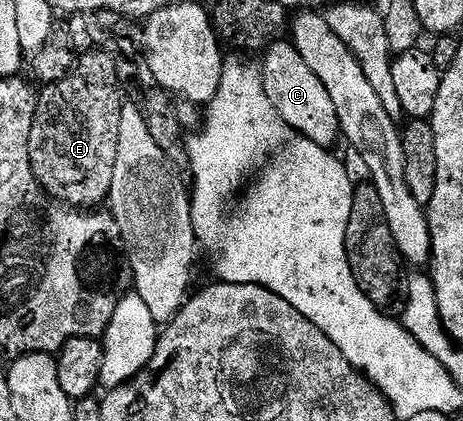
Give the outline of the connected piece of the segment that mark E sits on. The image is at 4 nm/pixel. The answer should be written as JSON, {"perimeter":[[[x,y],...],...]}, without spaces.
{"perimeter":[[[100,51],[92,52],[82,57],[80,54],[67,76],[40,90],[29,140],[31,167],[42,189],[52,200],[85,211],[96,210],[108,202],[111,179],[115,179],[115,155],[119,155],[119,119],[123,108],[123,90],[115,71],[115,59]]]}

